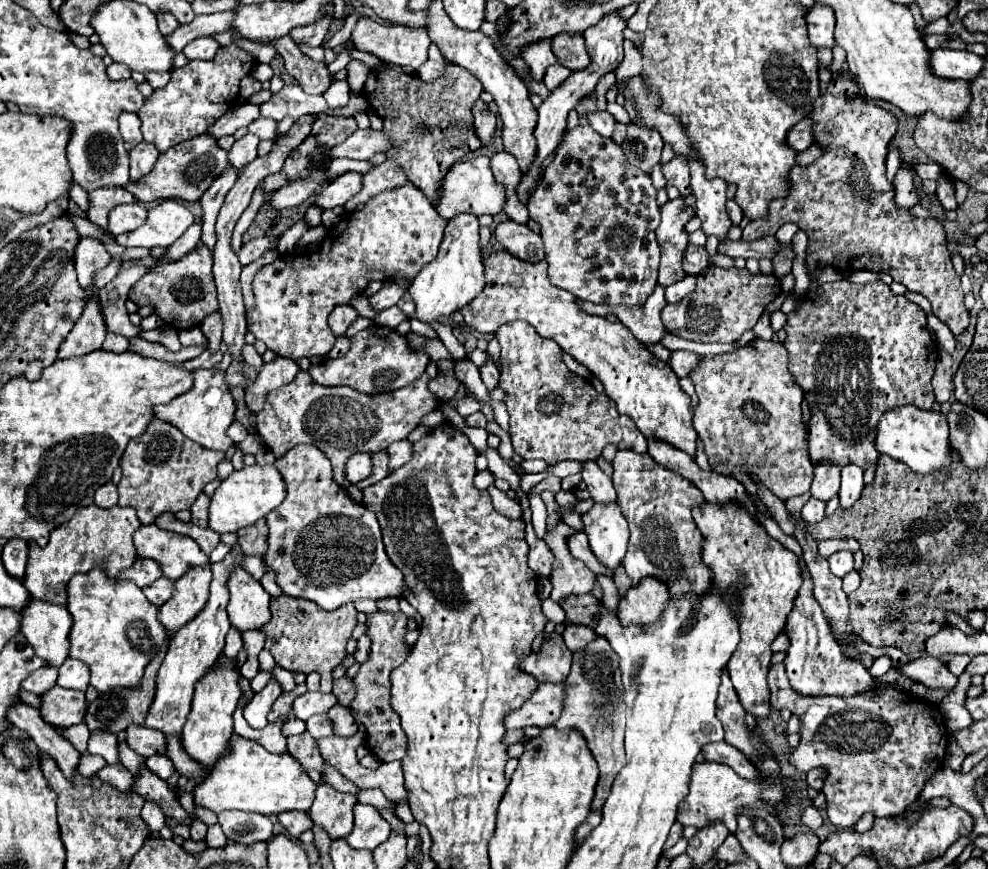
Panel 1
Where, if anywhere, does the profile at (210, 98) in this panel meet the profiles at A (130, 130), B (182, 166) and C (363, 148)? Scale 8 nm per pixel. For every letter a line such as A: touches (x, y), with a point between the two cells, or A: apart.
A: touches (141, 125)
B: touches (182, 142)
C: apart

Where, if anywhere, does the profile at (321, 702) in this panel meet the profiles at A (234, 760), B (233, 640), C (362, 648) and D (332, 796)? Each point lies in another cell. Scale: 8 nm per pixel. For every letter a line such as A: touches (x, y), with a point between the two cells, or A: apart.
A: apart
B: apart
C: apart
D: apart

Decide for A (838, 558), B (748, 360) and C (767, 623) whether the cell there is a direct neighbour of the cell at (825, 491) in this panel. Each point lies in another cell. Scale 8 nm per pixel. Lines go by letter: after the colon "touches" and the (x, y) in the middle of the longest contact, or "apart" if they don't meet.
A: apart
B: touches (813, 476)
C: apart

